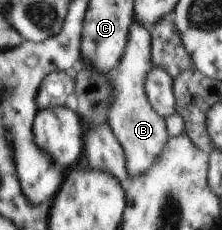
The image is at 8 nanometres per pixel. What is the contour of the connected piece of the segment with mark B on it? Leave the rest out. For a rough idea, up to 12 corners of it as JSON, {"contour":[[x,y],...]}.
{"contour":[[130,27],[108,123],[128,181],[167,143],[166,118],[147,97],[150,27]]}

